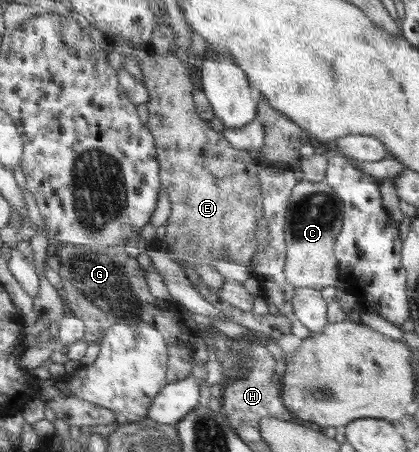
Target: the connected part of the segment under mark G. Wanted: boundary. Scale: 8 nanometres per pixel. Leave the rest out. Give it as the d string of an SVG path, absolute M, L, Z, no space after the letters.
M59 244L57 245L57 256L60 261L58 272L63 284L64 292L67 296L64 298L65 305L85 324L85 335L83 339L90 343L100 342L107 331L112 326L115 326L118 320L134 320L134 322L146 322L155 325L166 340L167 348L170 353L170 361L167 363L167 383L176 383L184 381L191 376L192 364L190 364L190 338L194 332L190 328L186 328L186 324L182 322L182 318L170 308L170 302L162 298L154 298L148 292L146 280L144 280L144 272L140 268L140 264L136 262L136 258L131 258L126 253L123 246L103 246L103 245L72 245Z

